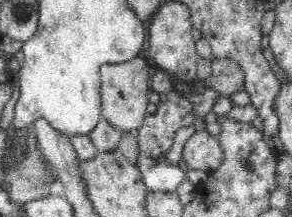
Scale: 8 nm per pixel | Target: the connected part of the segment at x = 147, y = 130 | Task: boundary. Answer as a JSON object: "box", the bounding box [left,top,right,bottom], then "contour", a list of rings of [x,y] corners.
{"box":[136,91,195,158],"contour":[[[175,91],[161,96],[160,102],[157,103],[156,107],[155,112],[146,116],[145,121],[136,131],[136,135],[140,153],[158,158],[169,151],[179,129],[194,125],[195,116],[193,116],[191,102],[187,98],[179,97]]]}

